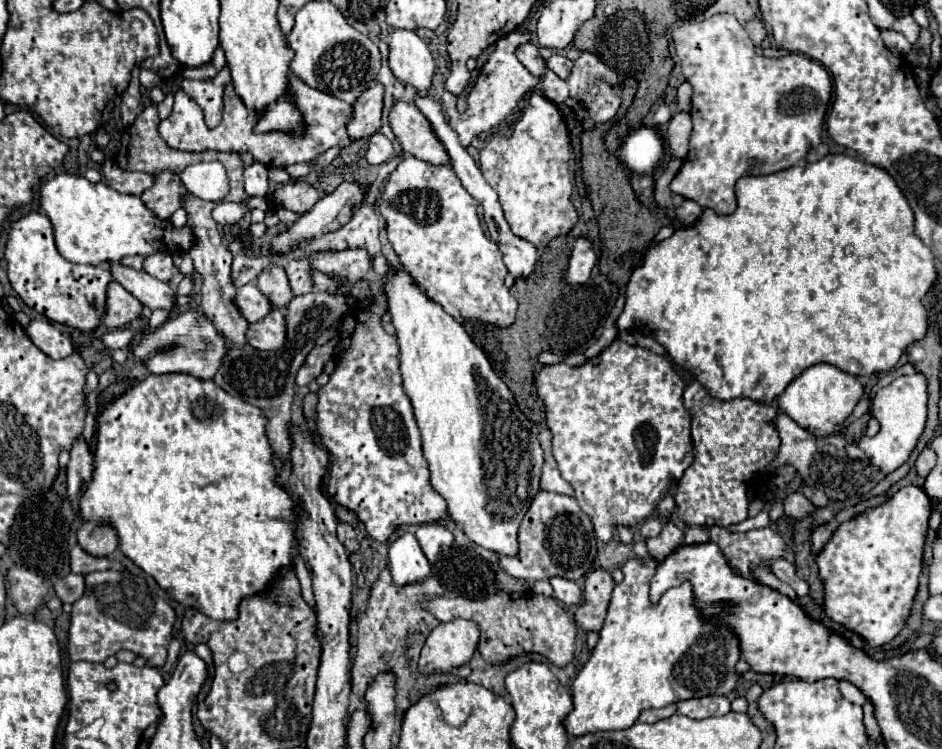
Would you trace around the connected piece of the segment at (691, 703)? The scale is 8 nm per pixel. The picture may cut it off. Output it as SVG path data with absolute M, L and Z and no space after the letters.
M704 696L704 698L690 698L678 702L678 714L688 718L708 718L708 716L724 716L730 712L730 700L726 696Z

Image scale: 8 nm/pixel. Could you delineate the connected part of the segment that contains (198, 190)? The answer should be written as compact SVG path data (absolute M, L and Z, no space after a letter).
M198 162L182 170L180 174L186 188L208 202L220 202L226 198L230 184L222 162Z

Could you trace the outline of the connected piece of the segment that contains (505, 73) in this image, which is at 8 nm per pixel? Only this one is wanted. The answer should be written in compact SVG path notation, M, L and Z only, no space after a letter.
M524 30L524 32L510 32L508 36L504 36L496 44L496 52L490 56L490 60L480 70L480 76L478 76L476 84L472 86L472 90L468 94L468 108L462 114L456 110L456 96L450 94L450 92L442 94L442 106L444 106L446 116L448 116L448 126L458 134L460 144L464 148L480 132L498 126L518 106L522 96L540 82L516 58L516 46L520 46L520 44L524 44L528 40L530 40L530 30Z

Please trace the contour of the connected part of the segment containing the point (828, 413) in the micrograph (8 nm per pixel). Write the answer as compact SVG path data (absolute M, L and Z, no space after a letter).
M816 364L804 370L778 398L780 410L788 414L798 426L814 436L830 436L840 430L844 420L852 414L854 406L862 398L864 388L856 376L838 370L832 364Z

